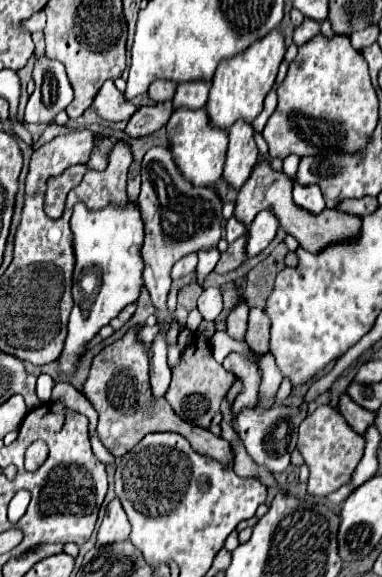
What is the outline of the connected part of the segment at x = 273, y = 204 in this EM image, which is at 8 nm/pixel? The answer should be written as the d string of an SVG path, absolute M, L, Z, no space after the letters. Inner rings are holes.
M266 162L258 164L254 168L254 172L250 174L250 178L246 180L246 184L238 190L234 216L236 216L238 222L250 226L250 222L256 218L256 214L260 210L272 210L276 214L276 218L280 220L280 226L288 234L292 234L304 250L308 250L312 254L318 254L318 252L322 252L324 248L328 248L332 244L342 244L342 242L356 240L356 236L360 234L360 226L362 226L362 220L352 216L352 214L324 210L320 216L312 216L310 212L304 212L302 208L296 208L296 204L292 202L292 180L288 176L284 176L284 172L272 170L272 166L266 164Z

